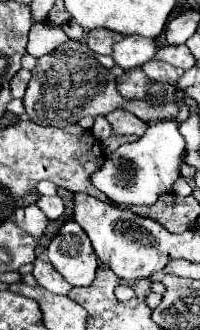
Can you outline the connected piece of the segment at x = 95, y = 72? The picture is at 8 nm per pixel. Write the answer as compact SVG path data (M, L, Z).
M76 41L64 43L56 51L40 57L32 73L34 75L24 95L24 107L28 117L42 127L66 127L70 123L78 123L82 117L108 115L116 109L134 113L144 123L176 119L180 113L180 105L178 105L180 97L162 105L150 101L124 101L124 97L120 97L120 93L116 91L114 75L110 75L108 69L104 69L94 59L94 53L88 49L86 43L76 43Z

